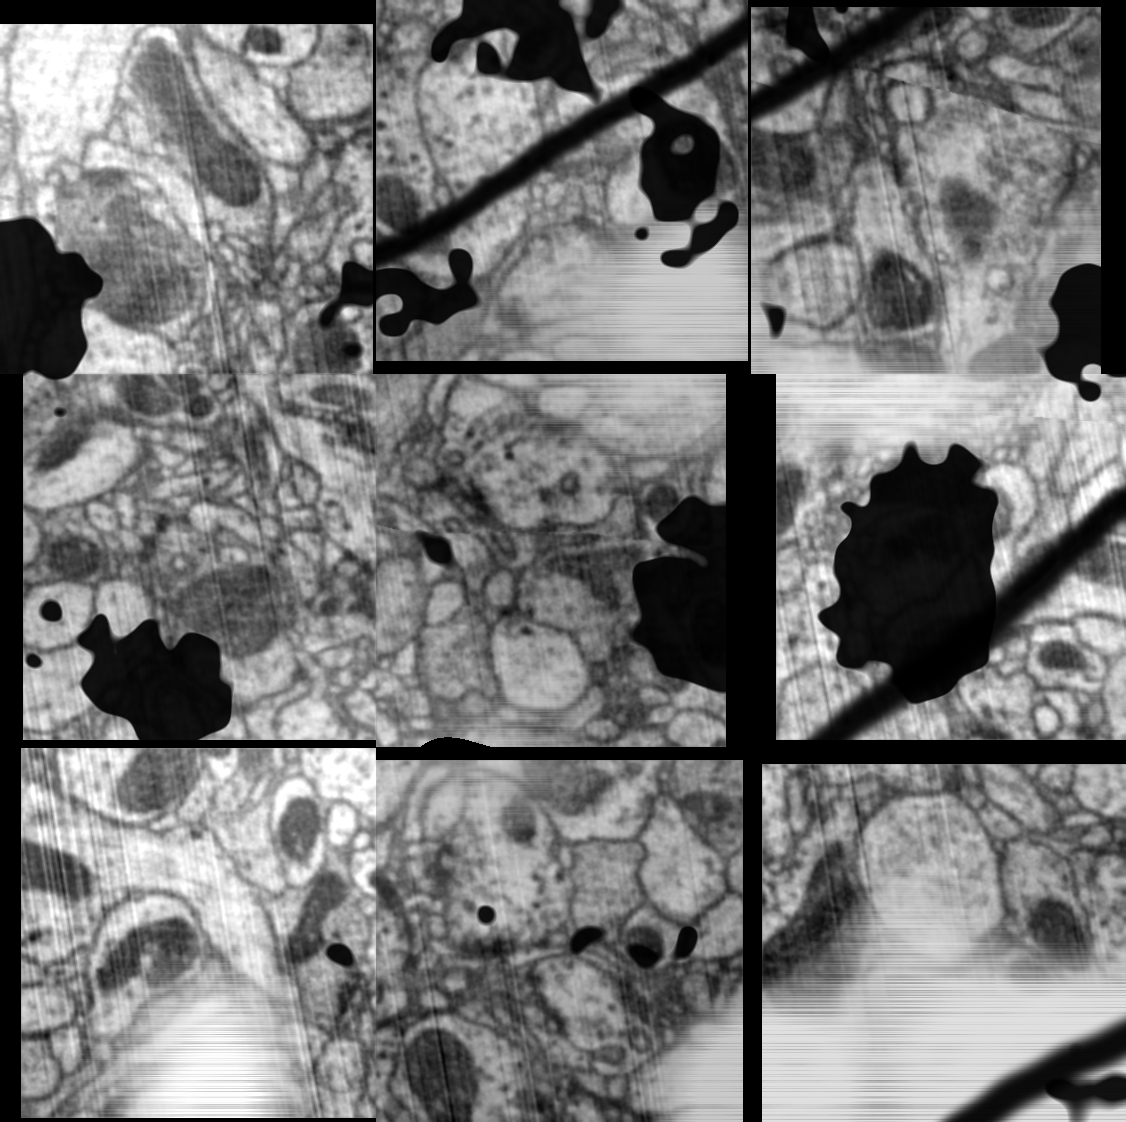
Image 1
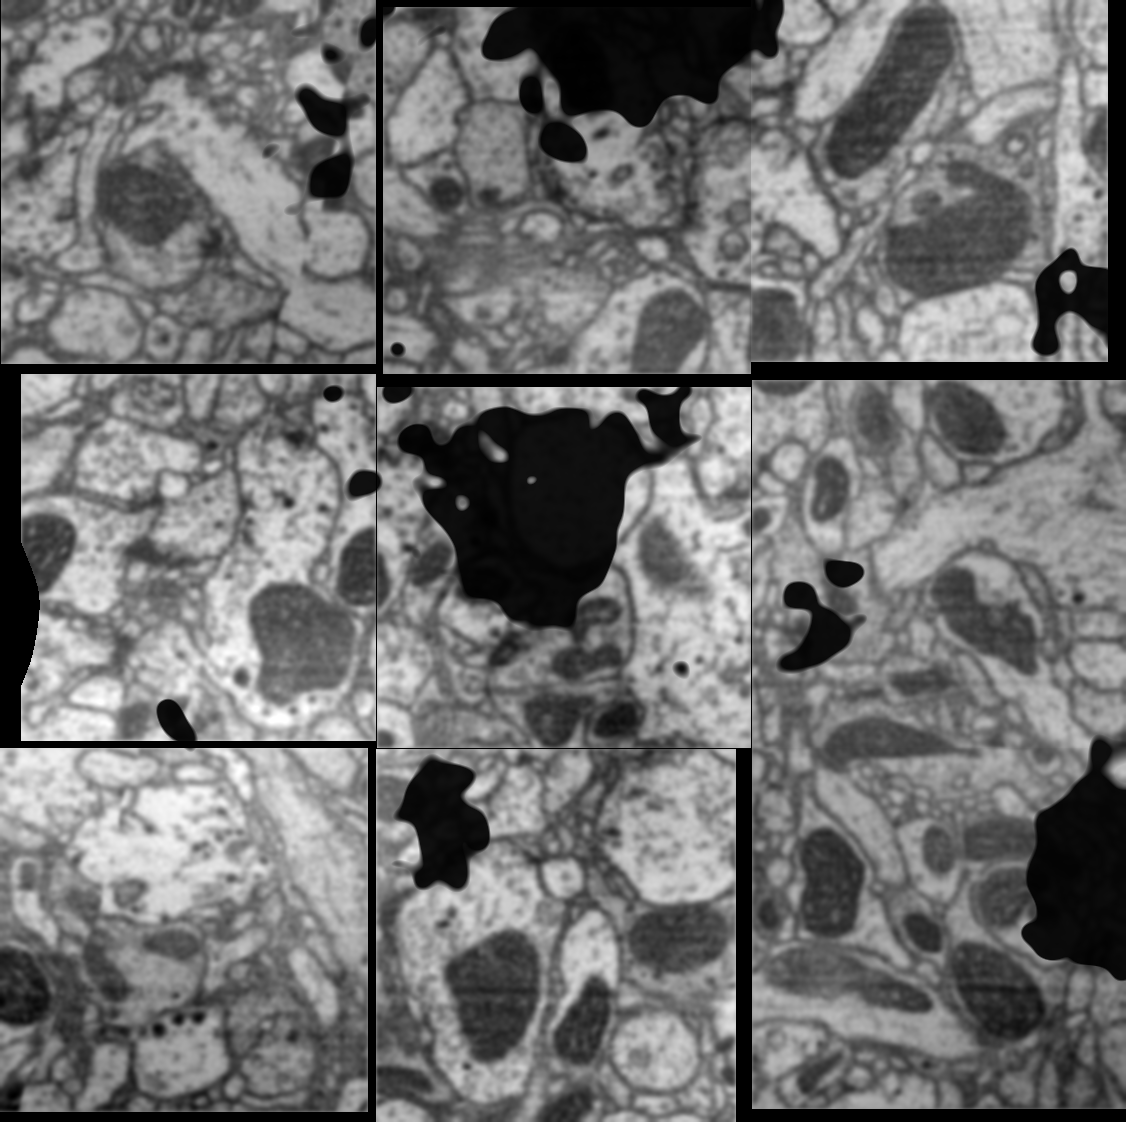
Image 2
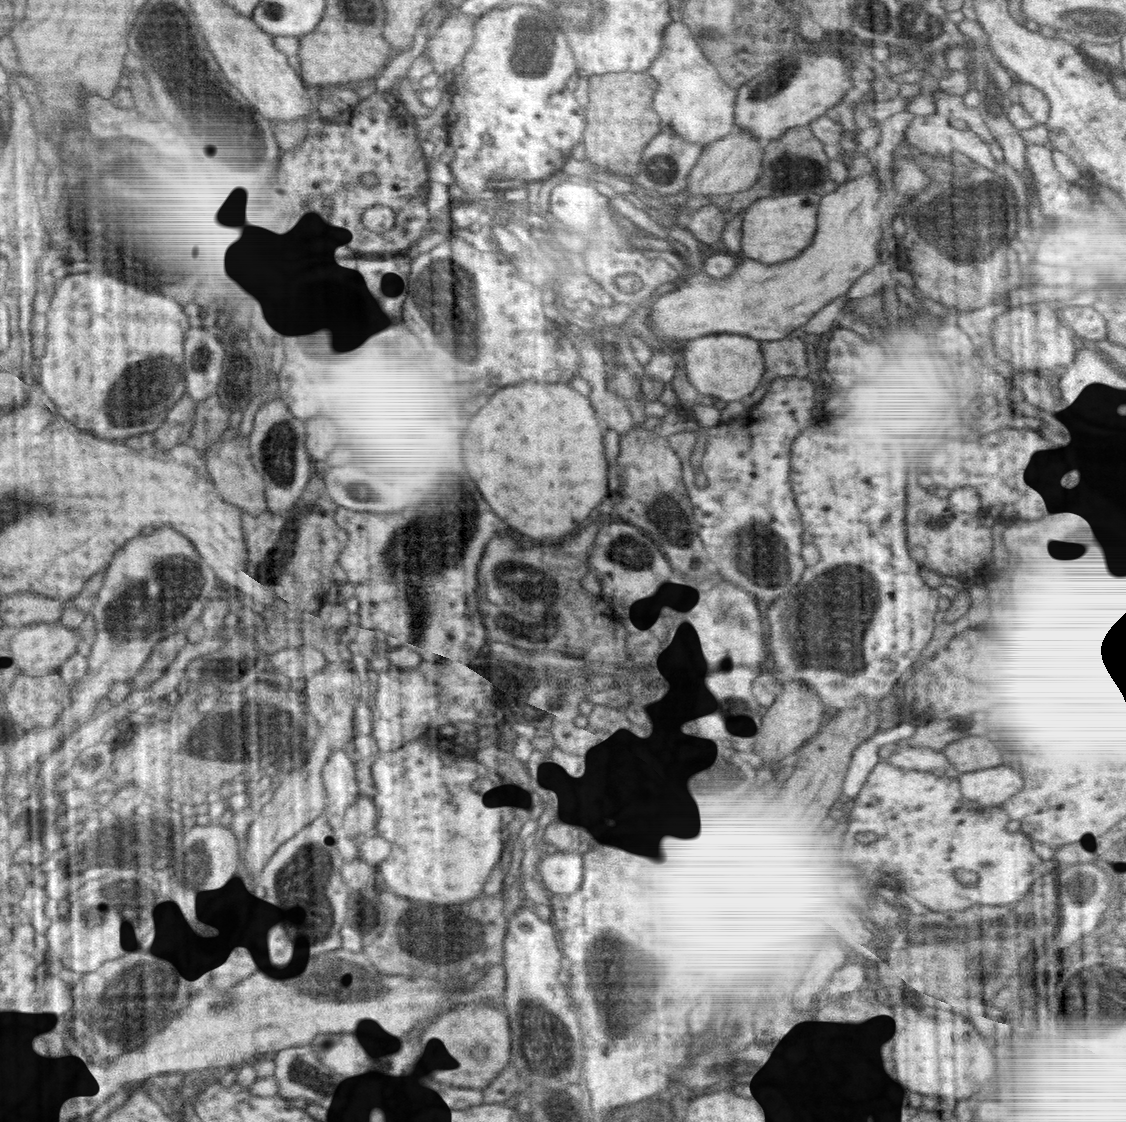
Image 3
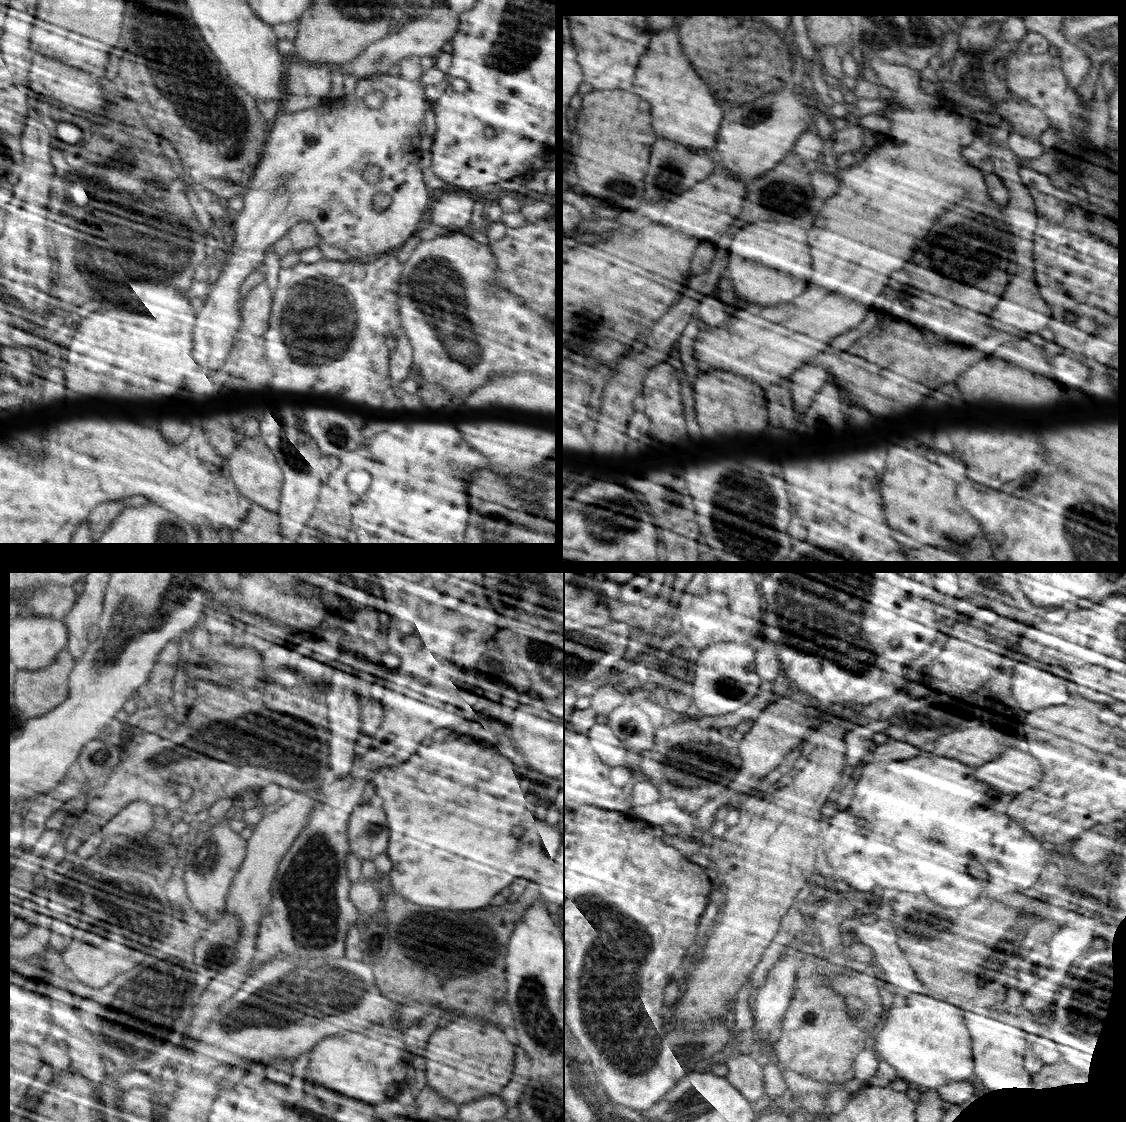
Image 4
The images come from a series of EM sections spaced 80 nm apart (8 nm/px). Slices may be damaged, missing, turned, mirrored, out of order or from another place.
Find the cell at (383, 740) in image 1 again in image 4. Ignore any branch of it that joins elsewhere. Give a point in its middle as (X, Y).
(745, 1074)

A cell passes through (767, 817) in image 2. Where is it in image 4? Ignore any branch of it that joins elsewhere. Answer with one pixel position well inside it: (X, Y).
(369, 830)

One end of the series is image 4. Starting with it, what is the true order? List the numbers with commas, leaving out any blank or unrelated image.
4, 2, 3, 1

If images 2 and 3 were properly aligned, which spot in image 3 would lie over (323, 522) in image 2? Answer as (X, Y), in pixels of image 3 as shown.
(804, 507)

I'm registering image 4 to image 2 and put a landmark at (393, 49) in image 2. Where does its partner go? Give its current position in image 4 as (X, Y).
(715, 37)

